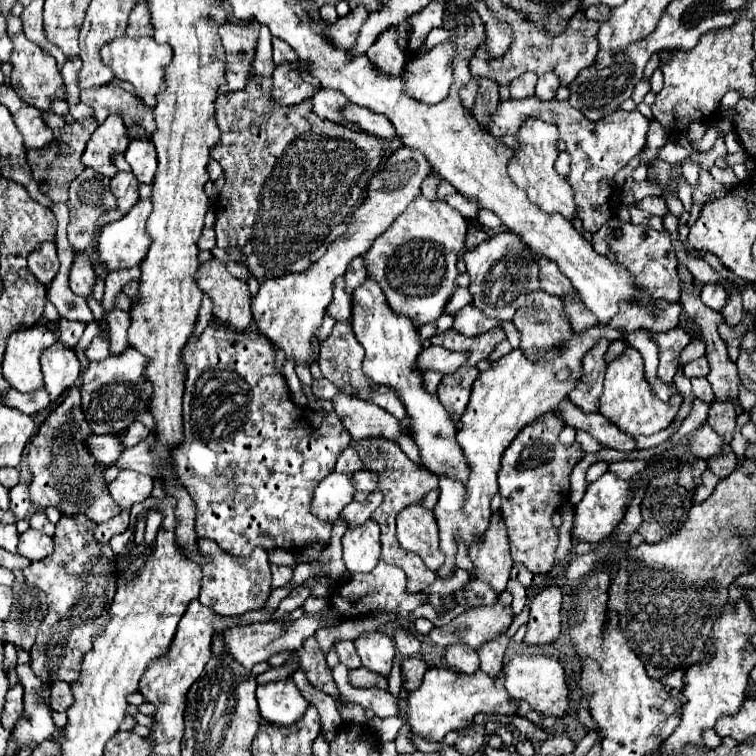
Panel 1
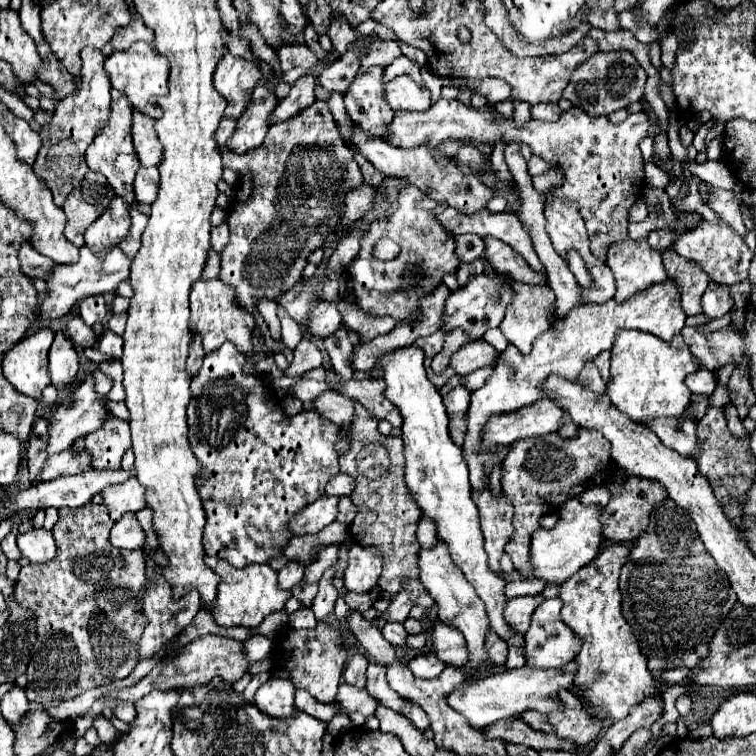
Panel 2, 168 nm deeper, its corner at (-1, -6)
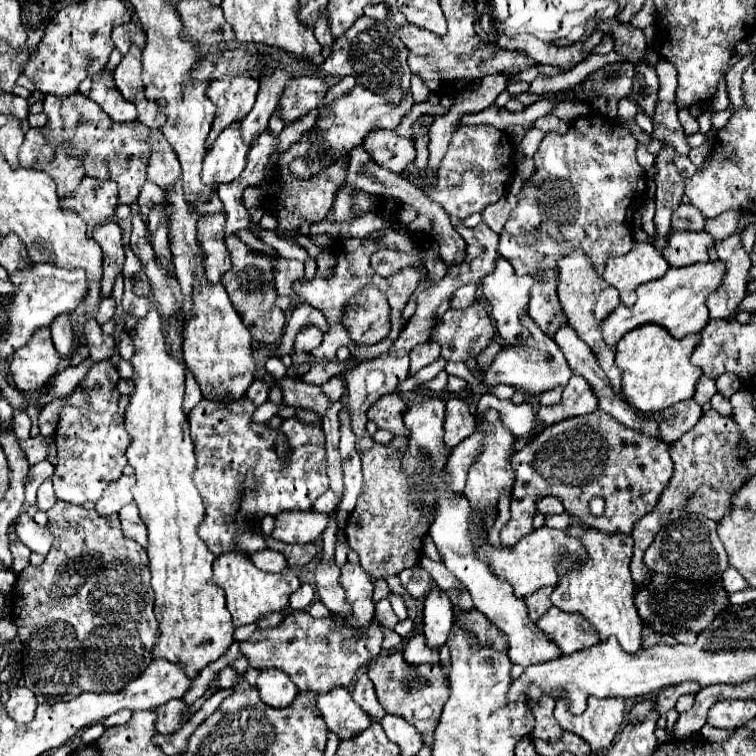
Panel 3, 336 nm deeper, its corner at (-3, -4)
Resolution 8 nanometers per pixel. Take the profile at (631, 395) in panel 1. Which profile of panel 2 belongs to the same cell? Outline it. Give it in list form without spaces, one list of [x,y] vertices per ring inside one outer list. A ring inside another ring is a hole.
[[[621,331],[611,349],[611,379],[607,383],[607,395],[621,413],[637,423],[647,423],[655,417],[681,417],[691,403],[685,375],[695,369],[697,365],[691,361],[689,345],[681,335],[665,342],[645,331]]]

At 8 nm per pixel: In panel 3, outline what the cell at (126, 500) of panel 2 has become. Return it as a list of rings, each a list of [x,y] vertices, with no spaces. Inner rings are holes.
[[[121,475],[115,483],[109,483],[107,489],[103,491],[103,497],[95,503],[95,511],[99,515],[111,515],[111,513],[117,513],[123,505],[131,503],[133,501],[133,495],[131,495],[131,487],[135,483],[135,477],[133,475]]]

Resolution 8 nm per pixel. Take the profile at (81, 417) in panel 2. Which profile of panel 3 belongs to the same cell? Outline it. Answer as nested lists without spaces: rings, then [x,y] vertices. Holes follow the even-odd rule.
[[[39,435],[39,437],[35,437],[35,439],[19,441],[19,447],[23,449],[23,453],[25,453],[25,457],[27,457],[27,461],[29,461],[31,465],[35,465],[35,463],[39,463],[39,461],[45,459],[45,455],[47,455],[47,445],[49,445],[49,439],[43,437],[43,435]]]

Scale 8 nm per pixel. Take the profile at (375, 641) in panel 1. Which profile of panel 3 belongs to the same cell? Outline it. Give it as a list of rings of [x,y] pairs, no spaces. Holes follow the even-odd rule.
[[[399,651],[387,655],[387,657],[377,657],[367,665],[367,675],[375,685],[375,693],[383,709],[391,715],[403,717],[407,723],[415,725],[415,729],[423,735],[423,743],[431,745],[433,743],[433,731],[437,727],[441,709],[445,701],[449,699],[449,681],[447,675],[443,673],[441,665],[407,665],[403,655]]]

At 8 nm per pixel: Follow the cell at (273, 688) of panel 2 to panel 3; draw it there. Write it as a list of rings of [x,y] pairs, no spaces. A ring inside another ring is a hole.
[[[279,669],[261,671],[257,677],[257,689],[261,693],[263,703],[271,707],[289,707],[299,691],[295,691],[295,683],[283,675]]]

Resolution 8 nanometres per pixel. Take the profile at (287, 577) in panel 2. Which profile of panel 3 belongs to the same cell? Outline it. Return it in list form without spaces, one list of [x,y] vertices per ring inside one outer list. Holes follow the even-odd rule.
[[[262,533],[262,536],[267,541],[267,547],[269,549],[277,549],[277,551],[281,551],[285,555],[285,559],[287,559],[289,565],[303,567],[303,565],[307,565],[319,553],[317,543],[311,543],[311,545],[285,545],[283,543],[281,545],[281,543],[277,543],[271,536],[265,535],[264,533]]]

